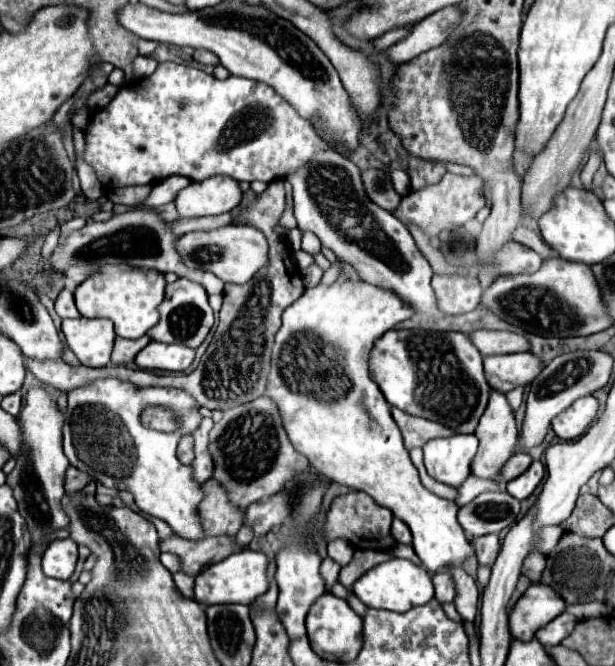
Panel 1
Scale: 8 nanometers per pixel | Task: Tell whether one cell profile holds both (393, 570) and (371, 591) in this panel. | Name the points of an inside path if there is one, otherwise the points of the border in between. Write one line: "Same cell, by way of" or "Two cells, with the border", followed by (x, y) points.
Same cell, by way of (383, 582)

